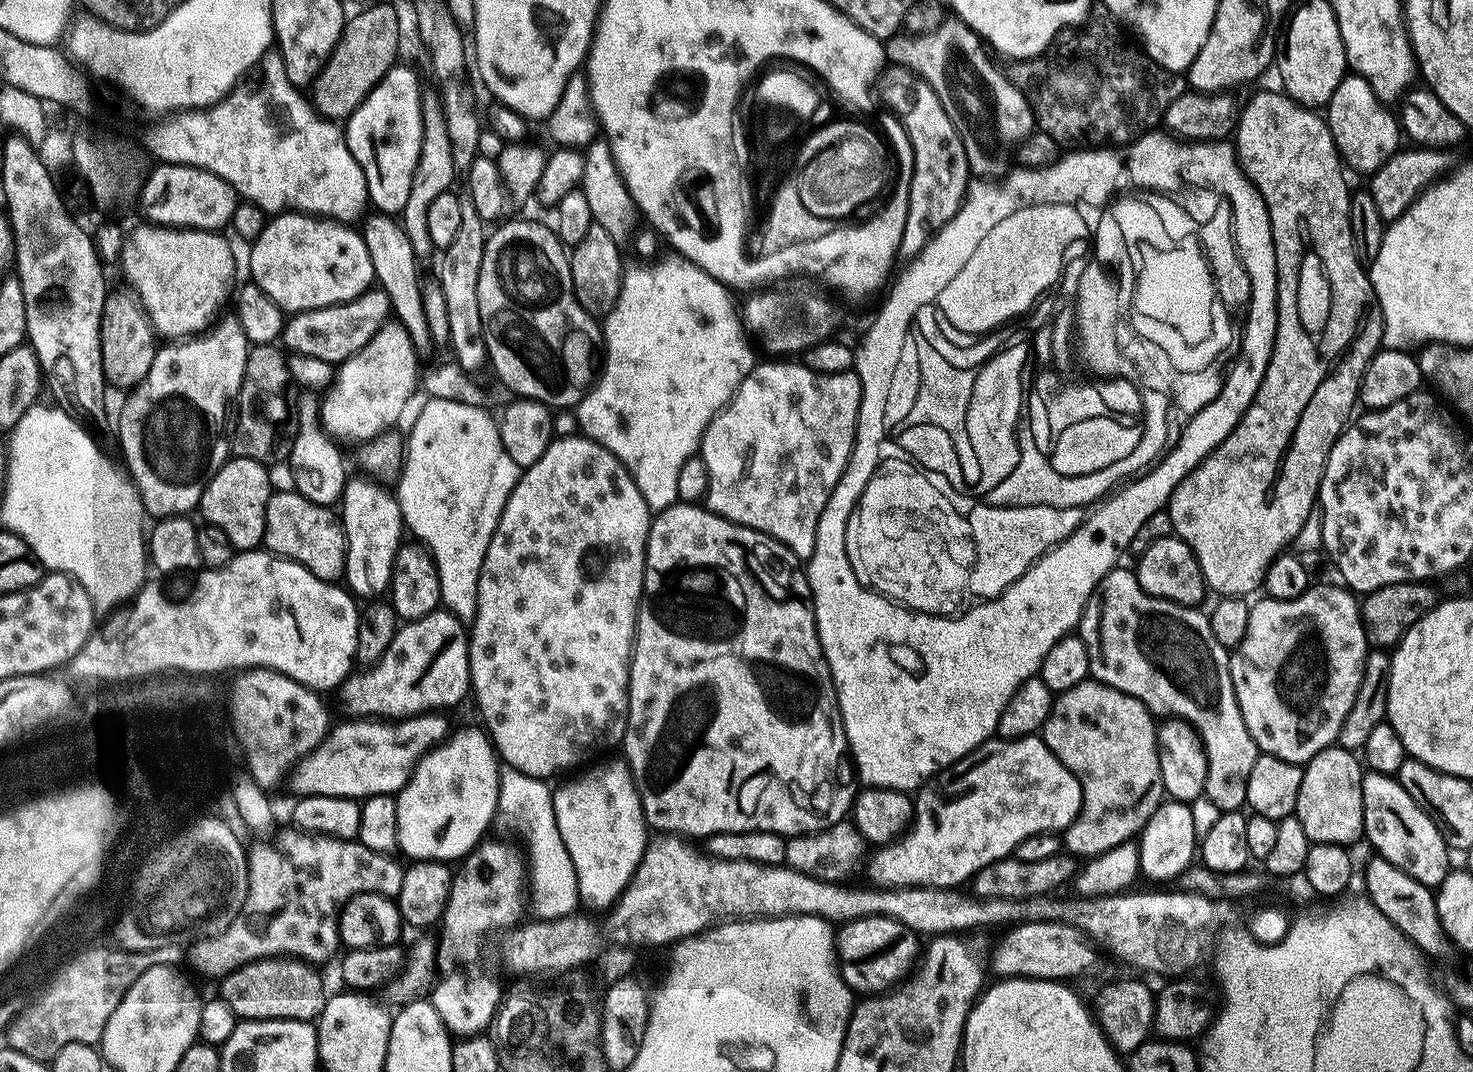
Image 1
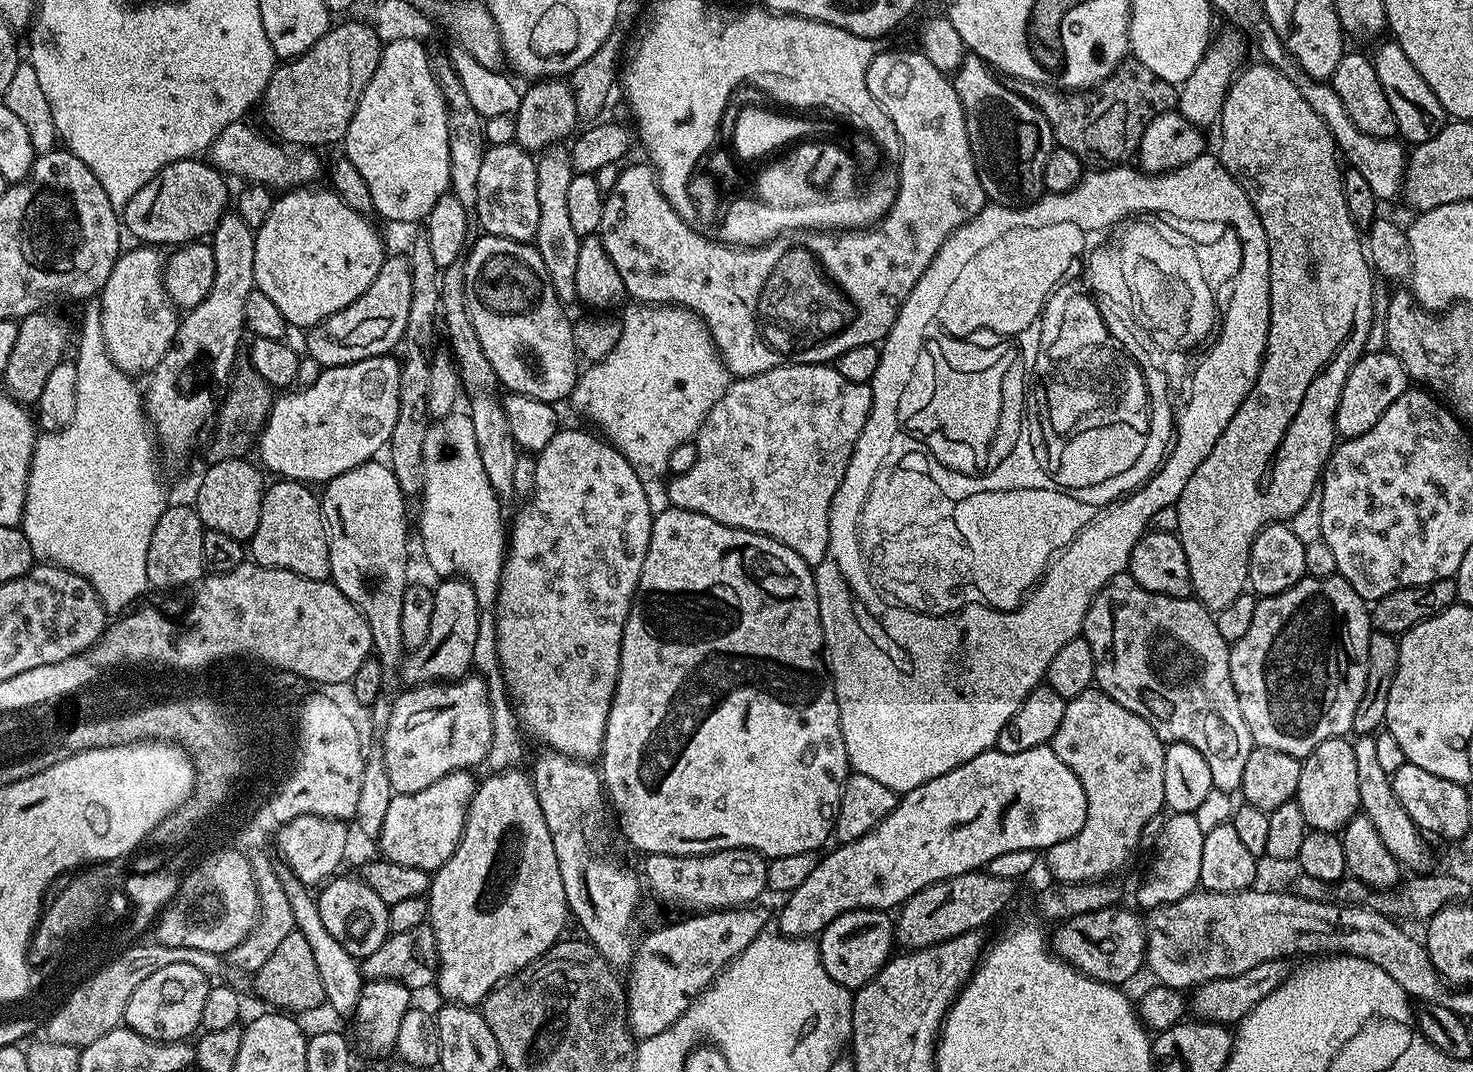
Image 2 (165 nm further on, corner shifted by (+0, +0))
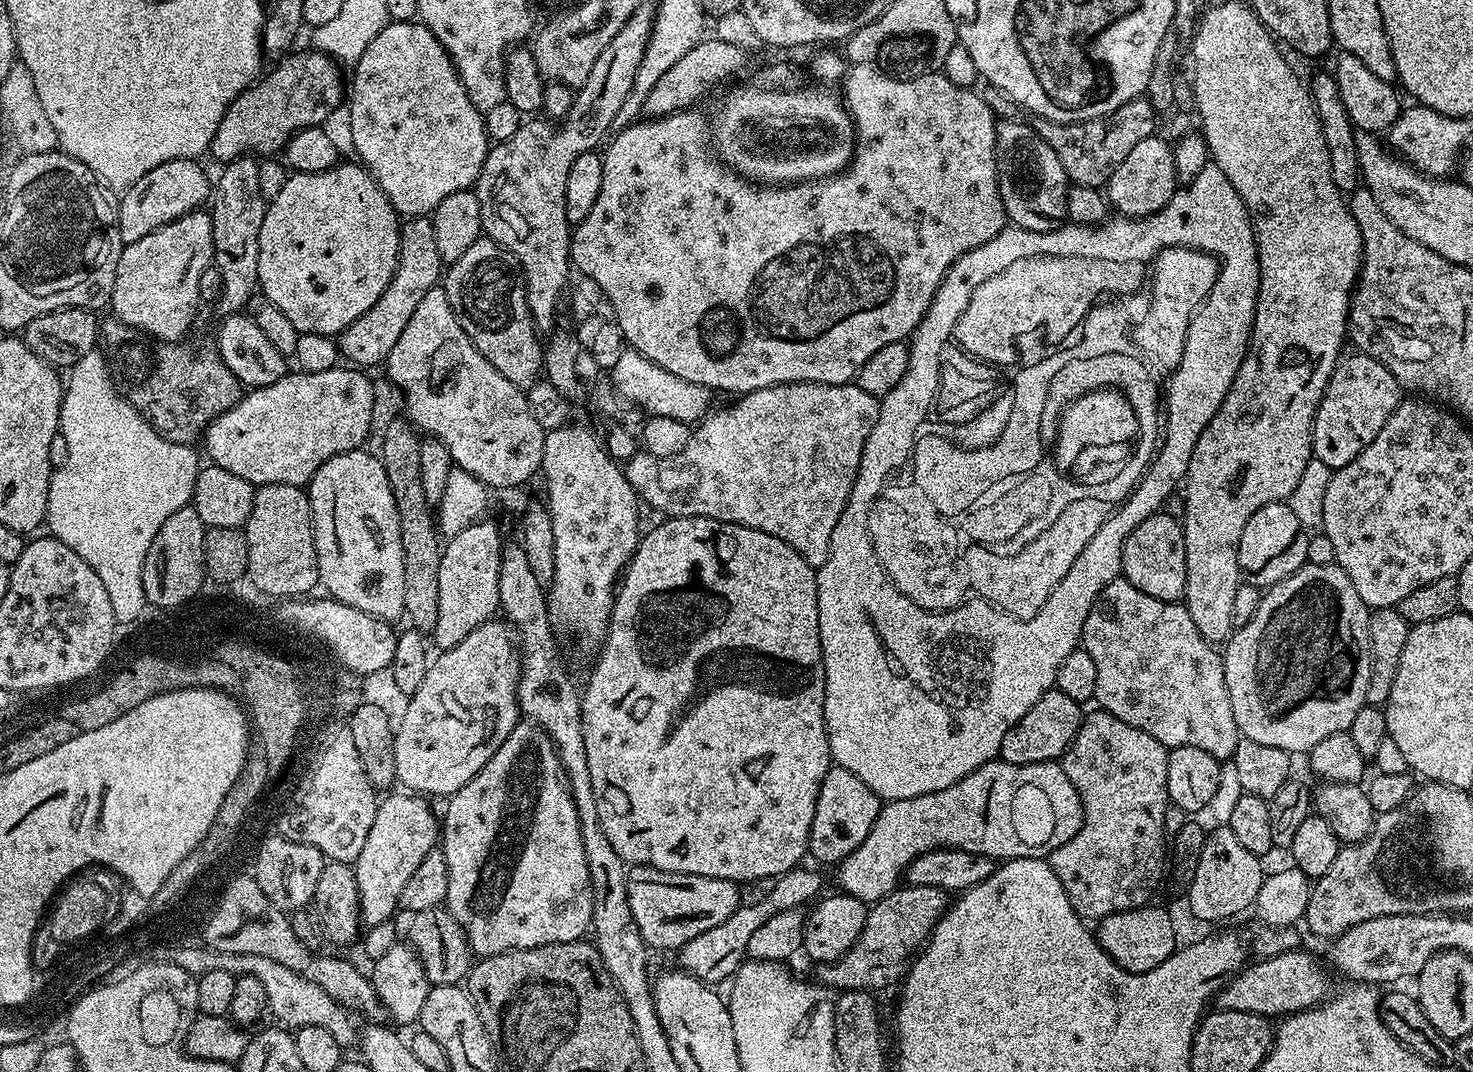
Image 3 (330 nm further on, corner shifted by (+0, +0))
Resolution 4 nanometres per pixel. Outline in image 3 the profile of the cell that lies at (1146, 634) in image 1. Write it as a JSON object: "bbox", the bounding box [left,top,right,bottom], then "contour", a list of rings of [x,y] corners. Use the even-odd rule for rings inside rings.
{"bbox":[1082,578,1242,761],"contour":[[[1123,578],[1110,582],[1098,594],[1090,614],[1086,614],[1082,646],[1088,651],[1090,658],[1094,658],[1094,667],[1098,674],[1094,700],[1095,703],[1100,703],[1097,705],[1103,711],[1114,714],[1114,718],[1122,718],[1122,722],[1130,722],[1130,726],[1138,726],[1146,730],[1146,734],[1158,738],[1158,742],[1162,742],[1169,750],[1178,746],[1198,746],[1198,750],[1206,750],[1206,754],[1210,754],[1215,760],[1231,761],[1234,750],[1242,737],[1238,730],[1238,722],[1234,722],[1234,706],[1230,706],[1230,690],[1226,690],[1224,658],[1209,640],[1202,638],[1202,634],[1198,634],[1198,626],[1194,626],[1194,618],[1190,618],[1188,609],[1183,603],[1150,598],[1150,594],[1142,594],[1138,586],[1134,586],[1129,580]]]}

